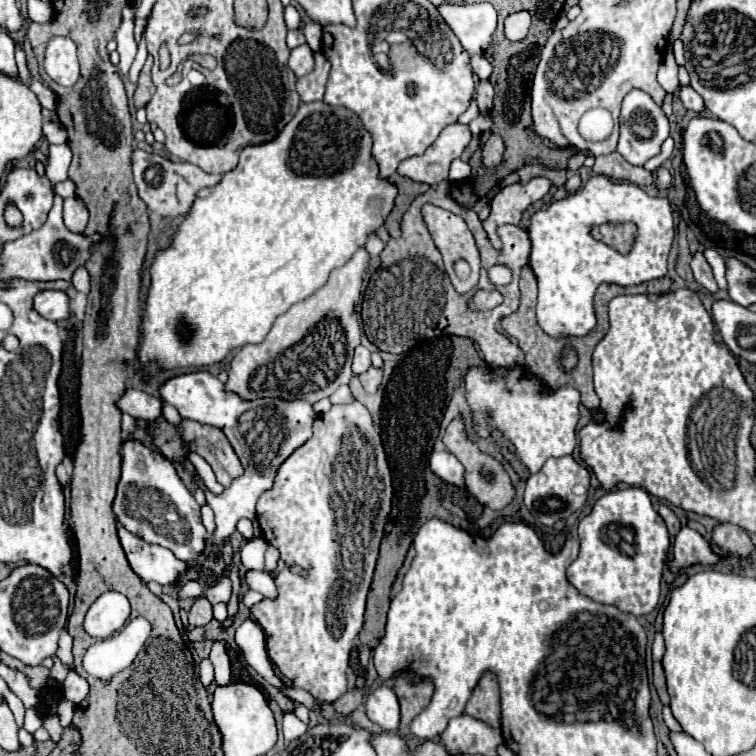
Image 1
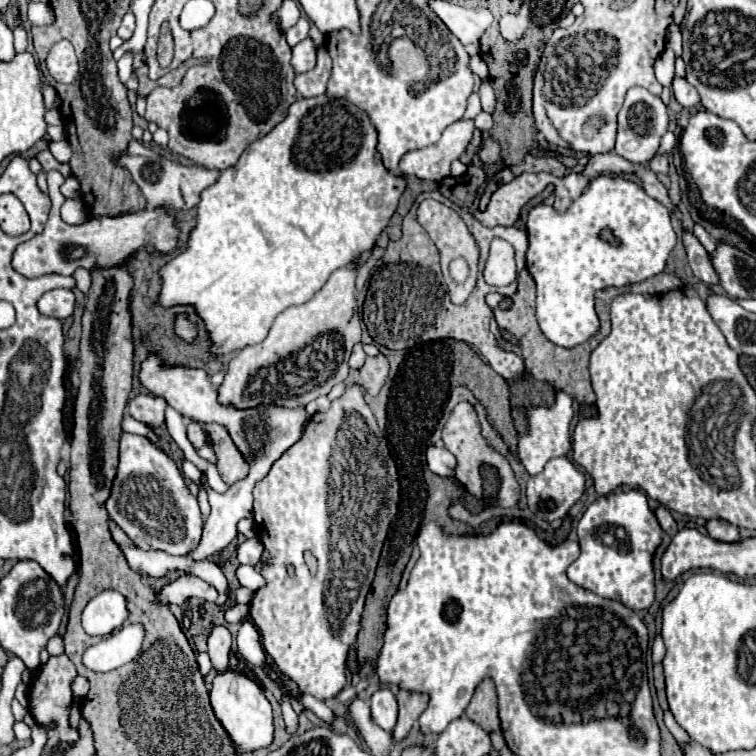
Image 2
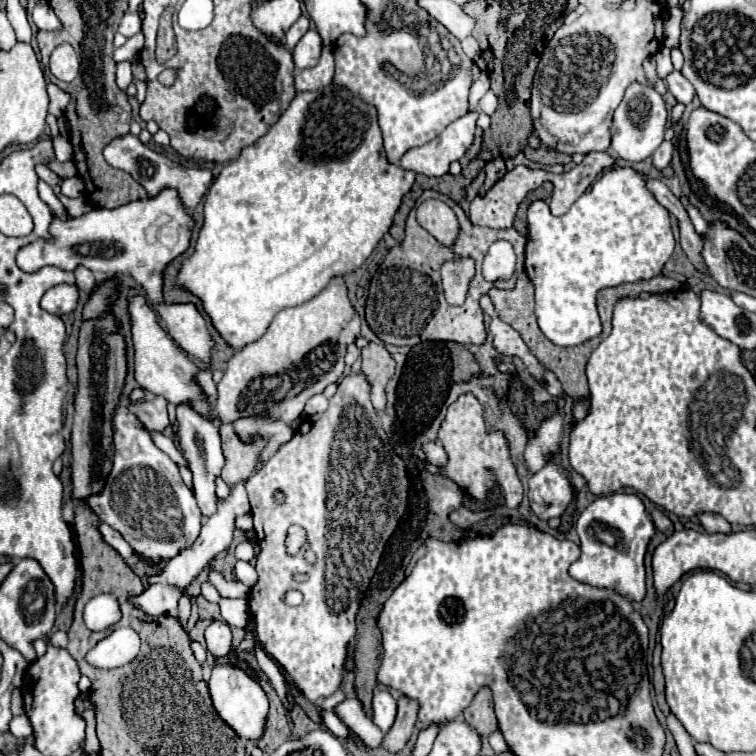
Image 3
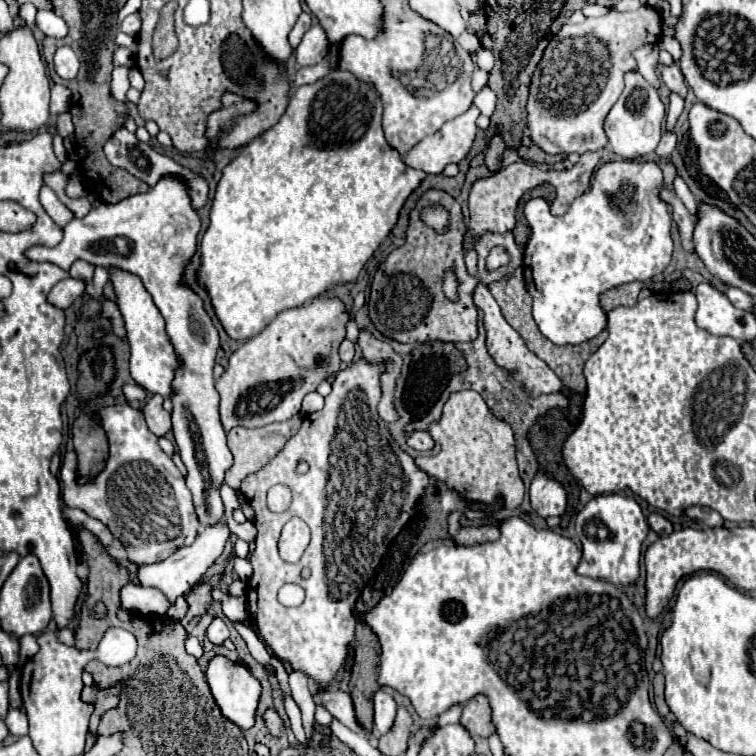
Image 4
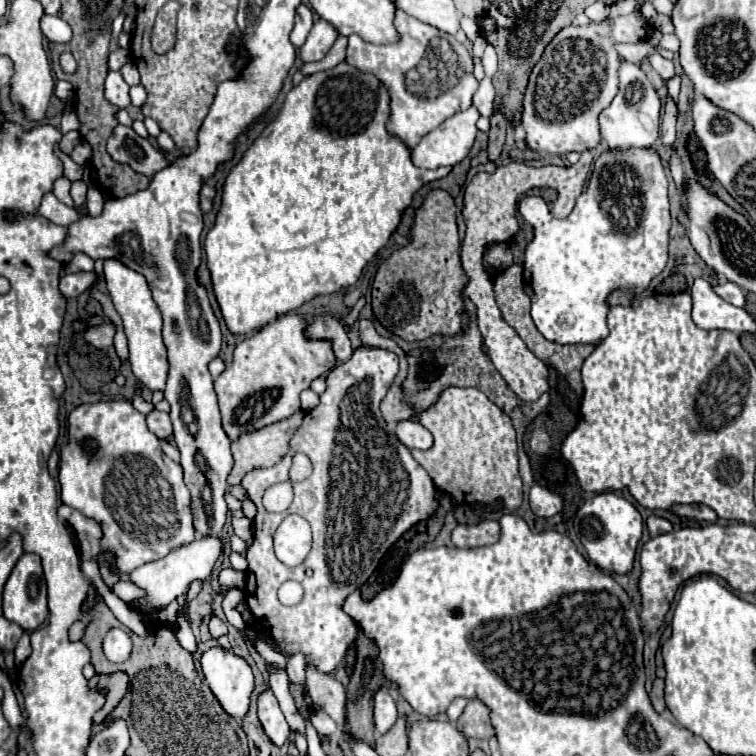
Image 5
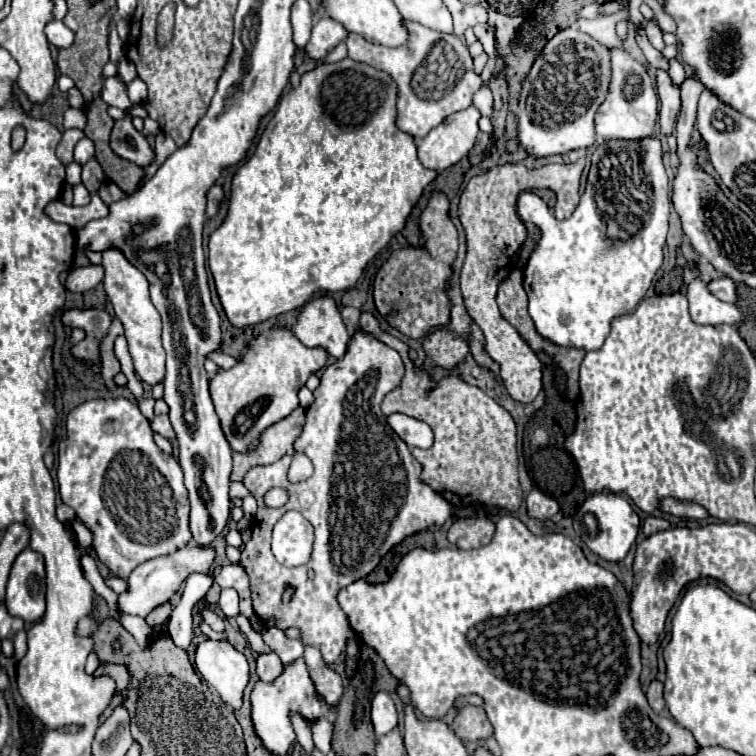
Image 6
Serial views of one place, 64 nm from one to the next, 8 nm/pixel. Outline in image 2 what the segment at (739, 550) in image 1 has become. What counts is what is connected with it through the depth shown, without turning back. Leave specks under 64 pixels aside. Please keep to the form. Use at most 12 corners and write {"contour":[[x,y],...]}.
{"contour":[[706,520],[706,530],[722,542],[740,540],[740,532],[726,520]]}

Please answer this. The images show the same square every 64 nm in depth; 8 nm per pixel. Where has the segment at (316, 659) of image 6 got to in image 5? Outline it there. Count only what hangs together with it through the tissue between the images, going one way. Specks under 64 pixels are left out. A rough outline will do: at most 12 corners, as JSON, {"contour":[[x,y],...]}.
{"contour":[[306,664],[308,694],[338,726],[344,724],[344,686]]}

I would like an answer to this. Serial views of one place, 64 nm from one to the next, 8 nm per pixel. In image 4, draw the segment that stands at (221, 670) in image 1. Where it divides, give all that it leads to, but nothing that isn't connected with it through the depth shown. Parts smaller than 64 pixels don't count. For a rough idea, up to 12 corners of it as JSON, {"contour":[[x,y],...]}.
{"contour":[[214,618],[208,626],[212,644],[222,644],[230,632],[224,620]]}

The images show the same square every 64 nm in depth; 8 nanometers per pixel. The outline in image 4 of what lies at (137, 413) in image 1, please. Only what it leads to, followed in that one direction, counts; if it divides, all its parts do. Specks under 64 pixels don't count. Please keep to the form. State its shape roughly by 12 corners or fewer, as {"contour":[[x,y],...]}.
{"contour":[[154,394],[144,406],[144,418],[156,436],[164,436],[170,414],[162,408],[162,396]]}

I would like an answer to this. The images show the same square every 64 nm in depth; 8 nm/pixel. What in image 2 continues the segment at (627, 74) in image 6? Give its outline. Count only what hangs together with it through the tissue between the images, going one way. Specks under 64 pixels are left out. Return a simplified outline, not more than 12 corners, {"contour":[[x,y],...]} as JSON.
{"contour":[[630,88],[618,112],[614,152],[648,162],[668,130],[668,108]]}

